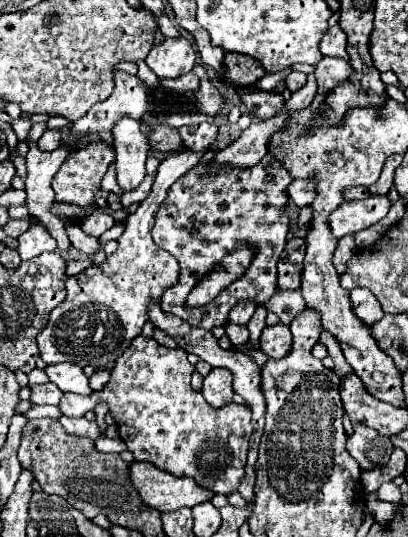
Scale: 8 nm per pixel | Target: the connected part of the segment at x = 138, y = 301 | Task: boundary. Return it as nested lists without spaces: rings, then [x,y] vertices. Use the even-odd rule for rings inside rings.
[[[200,123],[192,127],[184,125],[178,131],[186,149],[168,155],[160,163],[148,197],[126,219],[126,229],[118,239],[118,249],[102,265],[92,265],[86,271],[68,277],[66,299],[52,309],[46,327],[38,335],[40,357],[46,365],[70,361],[80,367],[86,365],[92,365],[96,369],[110,367],[122,355],[126,345],[130,345],[130,341],[136,335],[140,335],[142,325],[148,321],[146,315],[148,301],[160,299],[162,291],[168,285],[176,283],[180,271],[178,261],[152,241],[150,231],[154,227],[158,207],[166,199],[170,185],[198,163],[202,153],[214,143],[218,125],[216,123]]]

